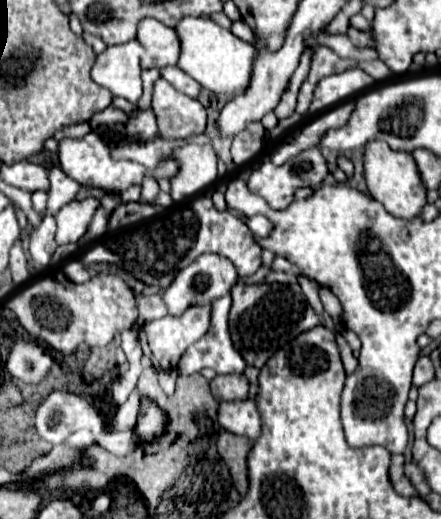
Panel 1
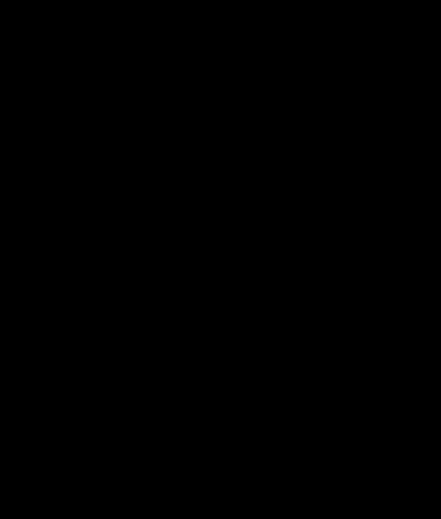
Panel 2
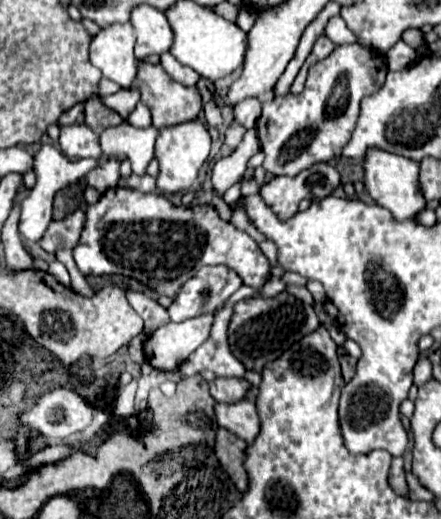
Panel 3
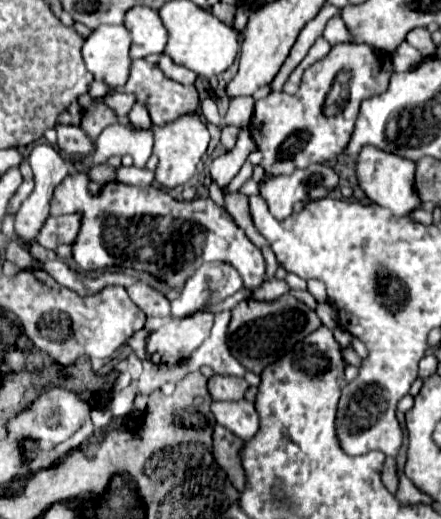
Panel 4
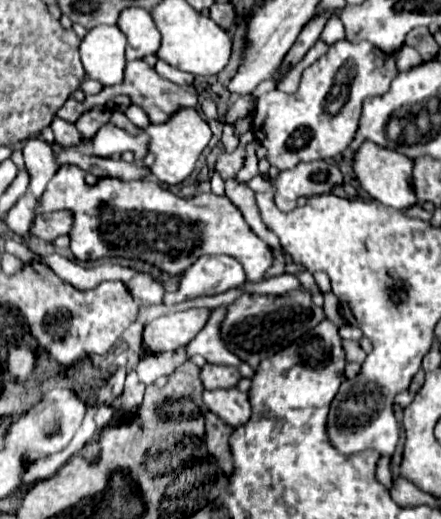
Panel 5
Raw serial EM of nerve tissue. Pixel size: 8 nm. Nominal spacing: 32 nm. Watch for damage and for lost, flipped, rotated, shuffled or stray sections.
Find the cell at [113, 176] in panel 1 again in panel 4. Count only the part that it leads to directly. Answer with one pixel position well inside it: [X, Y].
[73, 141]

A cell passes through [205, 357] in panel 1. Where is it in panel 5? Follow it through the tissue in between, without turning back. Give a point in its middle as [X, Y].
[208, 344]

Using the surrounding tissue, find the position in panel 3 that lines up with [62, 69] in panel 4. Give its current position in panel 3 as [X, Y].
[68, 65]

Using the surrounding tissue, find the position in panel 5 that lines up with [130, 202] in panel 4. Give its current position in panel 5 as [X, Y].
[128, 198]

